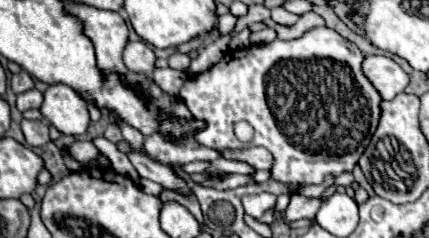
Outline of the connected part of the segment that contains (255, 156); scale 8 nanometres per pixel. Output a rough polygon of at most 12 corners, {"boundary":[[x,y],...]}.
{"boundary":[[264,147],[226,149],[226,159],[240,159],[254,169],[270,171],[272,153]]}

